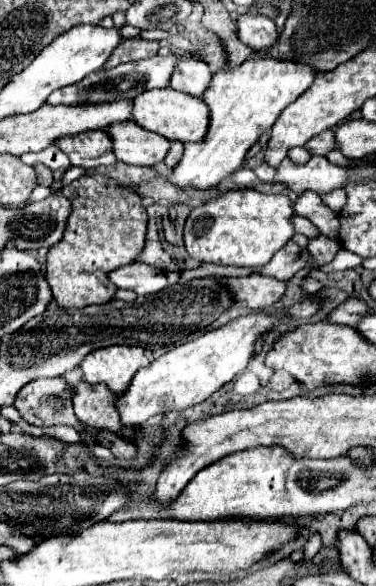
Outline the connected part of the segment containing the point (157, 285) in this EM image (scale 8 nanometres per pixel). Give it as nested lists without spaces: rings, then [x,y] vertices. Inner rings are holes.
[[[140,261],[122,265],[108,273],[108,279],[118,287],[118,289],[130,289],[138,295],[150,295],[158,293],[168,287],[166,279],[166,269],[158,269]]]

